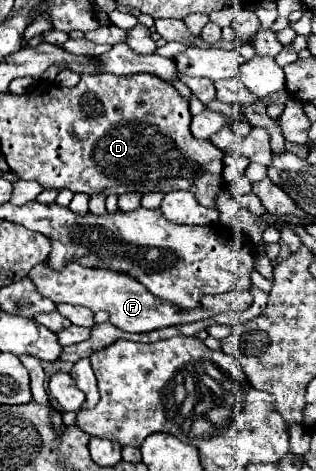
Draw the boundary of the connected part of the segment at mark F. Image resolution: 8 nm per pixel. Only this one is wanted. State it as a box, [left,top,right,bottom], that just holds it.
[29,262,251,332]

